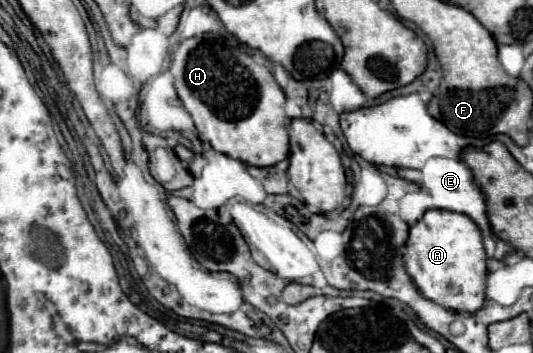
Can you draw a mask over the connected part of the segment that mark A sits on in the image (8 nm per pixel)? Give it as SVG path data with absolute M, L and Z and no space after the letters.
M427 210L421 220L411 224L405 242L405 270L421 294L455 312L477 312L485 304L487 256L479 226L459 212Z

